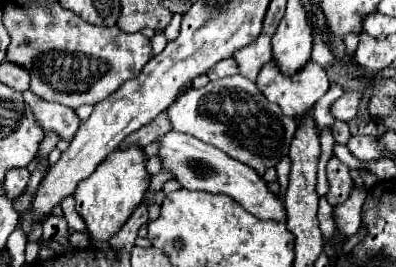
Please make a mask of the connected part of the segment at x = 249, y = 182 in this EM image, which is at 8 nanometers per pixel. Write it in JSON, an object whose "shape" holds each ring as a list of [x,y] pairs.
{"shape":[[[169,131],[159,141],[161,141],[159,155],[163,159],[163,169],[171,171],[175,175],[175,179],[185,189],[209,191],[209,193],[225,193],[225,195],[233,197],[237,203],[241,203],[255,217],[285,221],[283,203],[277,199],[277,195],[273,195],[267,189],[267,183],[257,173],[253,173],[253,169],[243,165],[241,161],[235,161],[225,151],[221,151],[221,149],[209,145],[209,143],[203,143],[203,141],[195,139],[195,137],[189,137],[189,135],[177,133],[177,131]]]}

